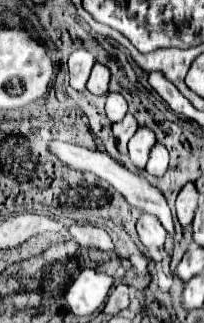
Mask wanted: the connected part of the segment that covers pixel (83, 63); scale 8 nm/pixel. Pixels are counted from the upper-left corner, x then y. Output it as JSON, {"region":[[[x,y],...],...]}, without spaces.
{"region":[[[76,50],[70,54],[68,70],[70,70],[70,86],[76,90],[84,90],[90,70],[94,66],[94,56],[88,50]]]}

